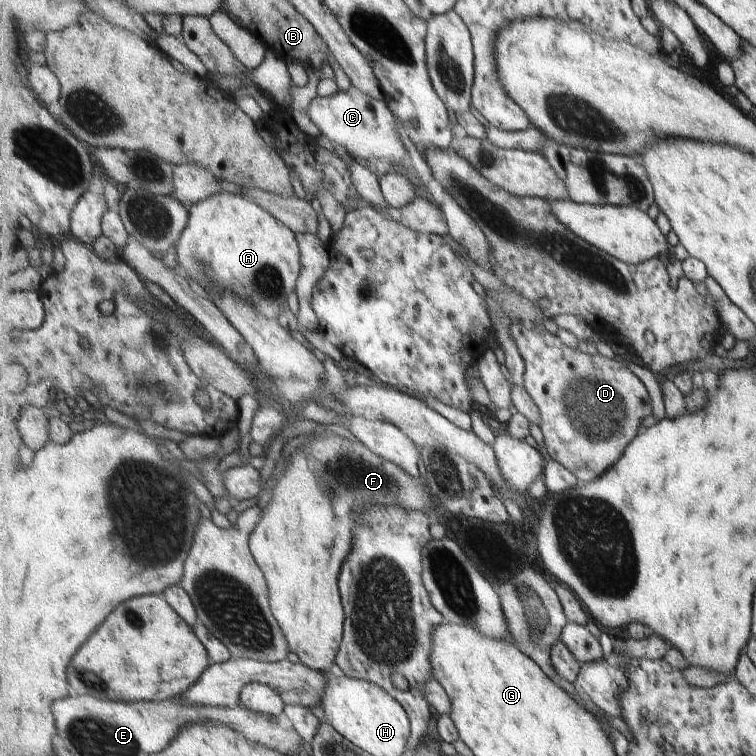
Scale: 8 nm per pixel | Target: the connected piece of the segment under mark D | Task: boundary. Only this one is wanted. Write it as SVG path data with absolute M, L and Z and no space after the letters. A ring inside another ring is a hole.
M514 321L510 335L526 362L525 388L540 408L546 450L555 461L573 471L581 481L596 481L619 459L641 431L643 418L654 414L654 404L646 384L627 366L603 354L588 355L579 348L569 348L559 336L543 328Z

